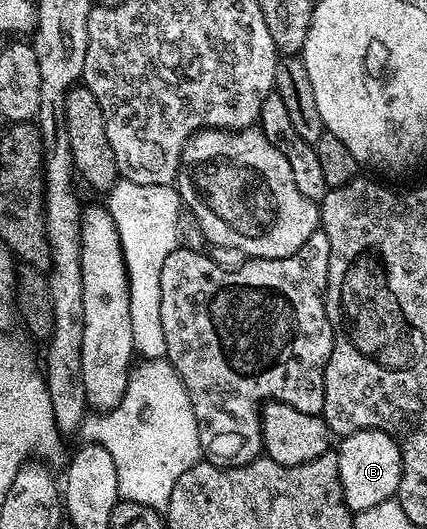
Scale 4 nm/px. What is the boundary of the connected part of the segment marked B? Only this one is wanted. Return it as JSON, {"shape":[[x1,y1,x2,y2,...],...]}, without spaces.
{"shape":[[369,427,365,431,353,431,340,440,341,447,336,448,339,457,339,481,343,489,345,506,356,513,363,509,371,509,371,505,379,505,383,501,394,498,401,480,401,445,388,431]]}

